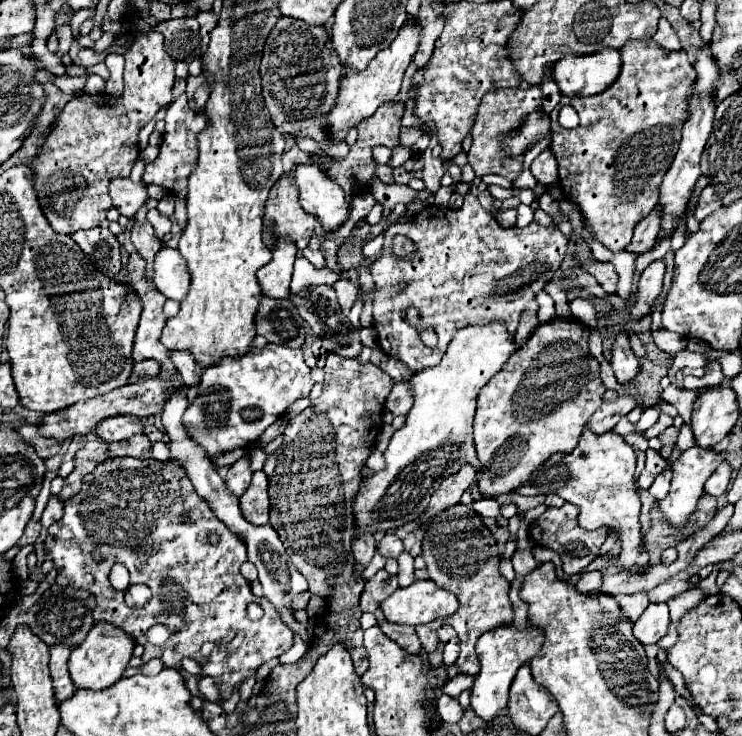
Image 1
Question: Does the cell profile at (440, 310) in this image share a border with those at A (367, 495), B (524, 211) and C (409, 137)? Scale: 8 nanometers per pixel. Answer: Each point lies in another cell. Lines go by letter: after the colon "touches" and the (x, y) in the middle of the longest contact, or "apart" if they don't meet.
A: touches (458, 331)
B: touches (525, 226)
C: apart

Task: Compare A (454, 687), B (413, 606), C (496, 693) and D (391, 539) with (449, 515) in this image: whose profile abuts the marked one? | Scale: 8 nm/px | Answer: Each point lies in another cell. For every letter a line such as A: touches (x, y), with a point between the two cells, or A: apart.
A: touches (467, 673)
B: touches (441, 616)
C: touches (478, 639)
D: apart

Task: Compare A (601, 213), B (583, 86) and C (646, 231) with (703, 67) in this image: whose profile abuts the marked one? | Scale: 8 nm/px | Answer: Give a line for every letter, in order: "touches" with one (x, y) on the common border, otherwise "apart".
A: touches (680, 134)
B: apart
C: touches (660, 219)

